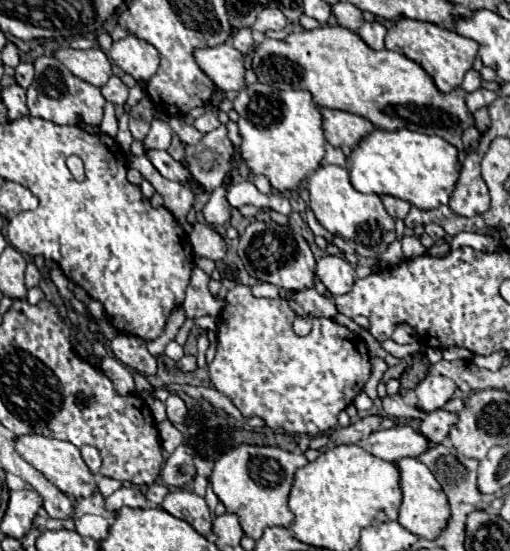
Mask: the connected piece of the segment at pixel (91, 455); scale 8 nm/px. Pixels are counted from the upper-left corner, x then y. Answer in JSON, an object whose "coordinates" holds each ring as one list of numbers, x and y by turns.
{"coordinates":[[82,446,82,458,86,462,86,466,90,468,92,474,98,474,100,470,100,464,102,464,102,458,100,458,100,452,94,448,94,446]]}

